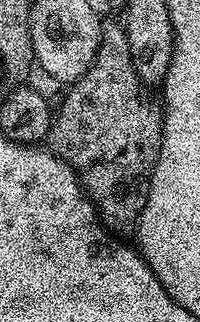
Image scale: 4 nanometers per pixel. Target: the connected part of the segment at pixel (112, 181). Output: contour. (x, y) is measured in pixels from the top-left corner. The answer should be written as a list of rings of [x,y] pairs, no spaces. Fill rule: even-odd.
[[[106,19],[101,26],[95,62],[89,67],[87,74],[66,91],[69,93],[62,98],[61,109],[56,109],[53,126],[47,137],[49,151],[72,168],[86,196],[97,209],[97,219],[117,238],[129,238],[136,233],[143,206],[147,202],[149,179],[153,177],[155,162],[161,149],[163,108],[160,103],[152,104],[144,91],[148,92],[137,77],[124,27],[118,21],[116,24],[115,21]]]

